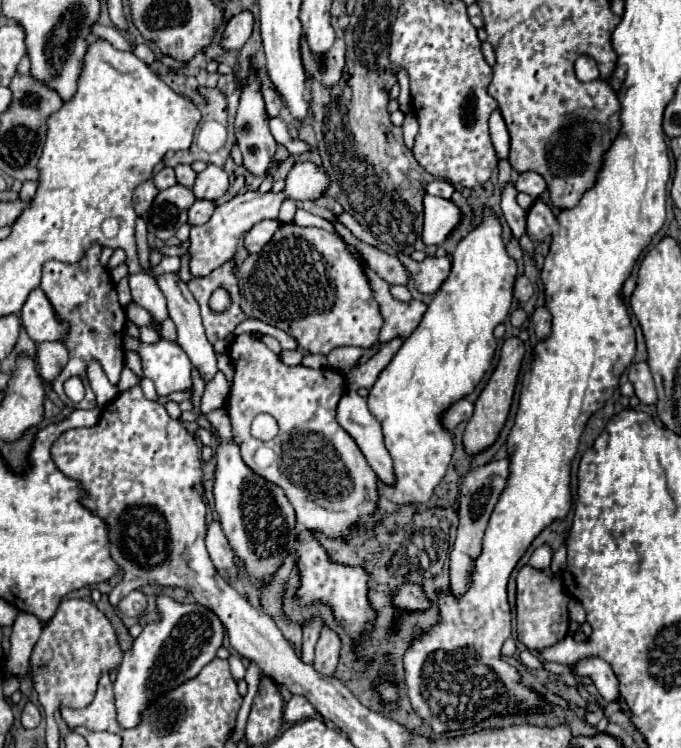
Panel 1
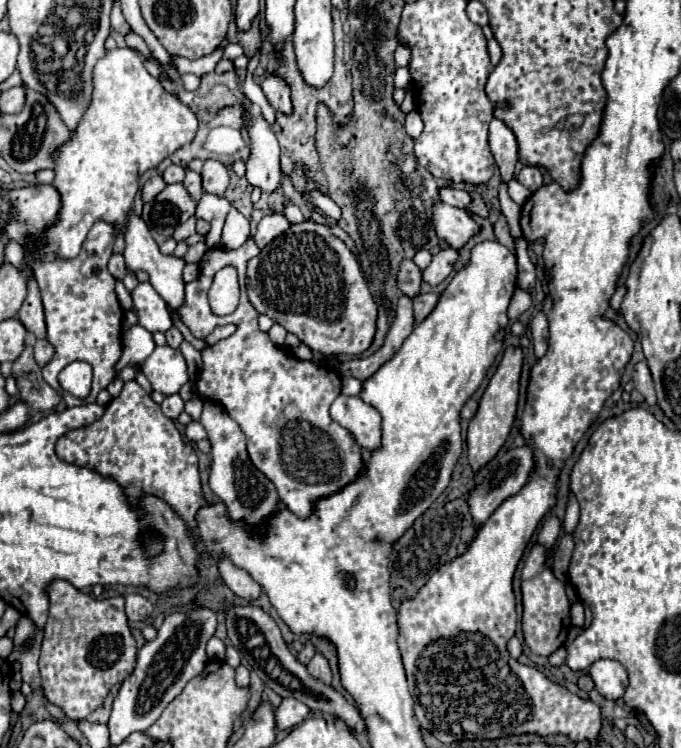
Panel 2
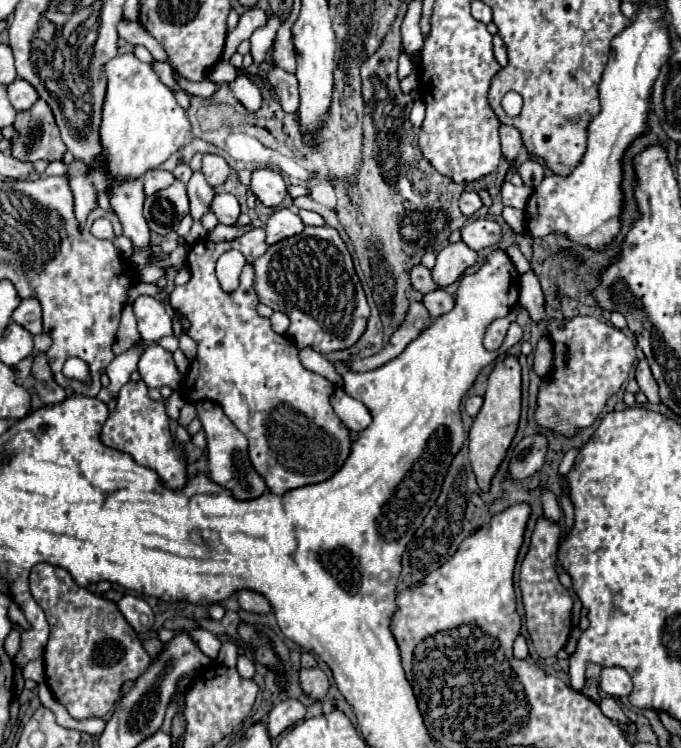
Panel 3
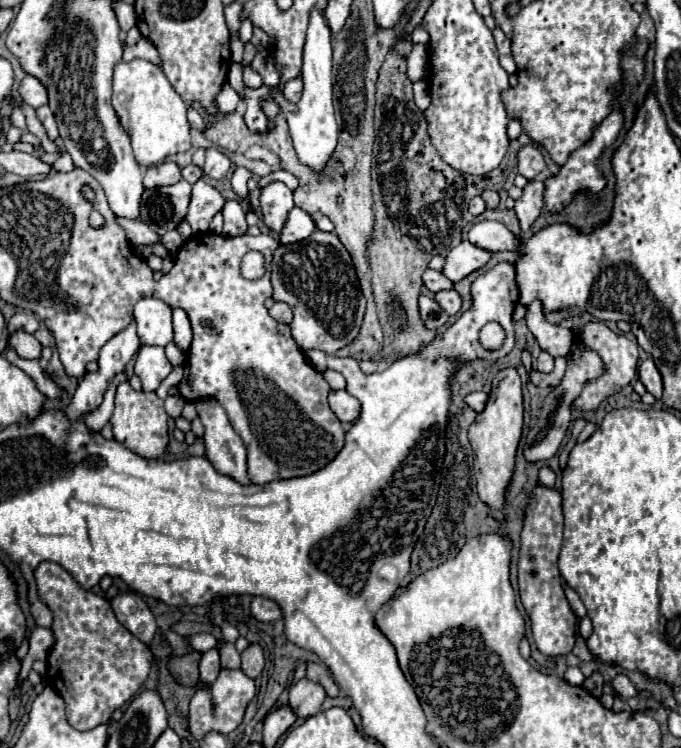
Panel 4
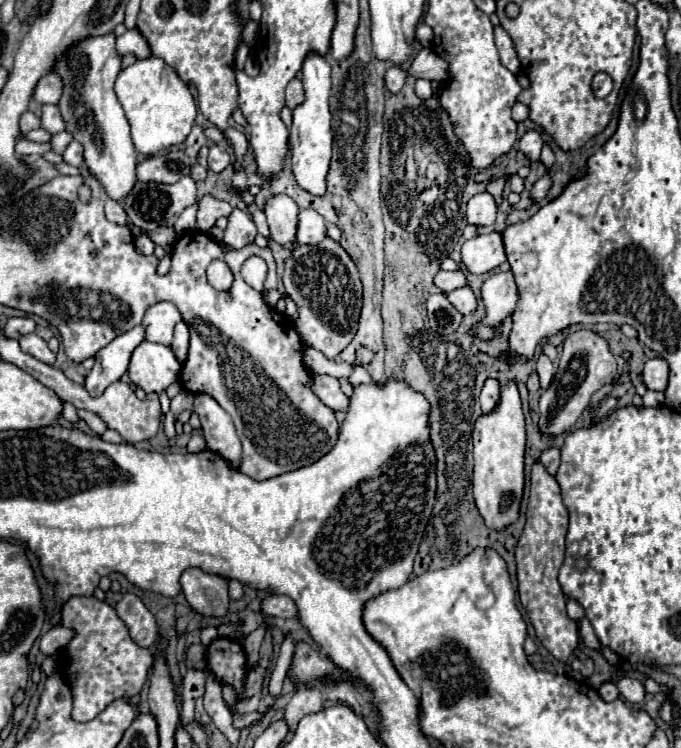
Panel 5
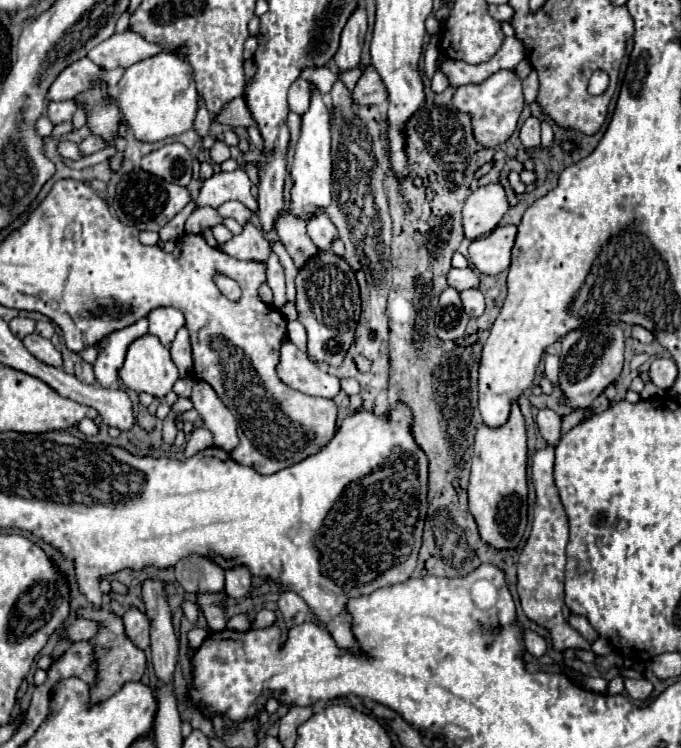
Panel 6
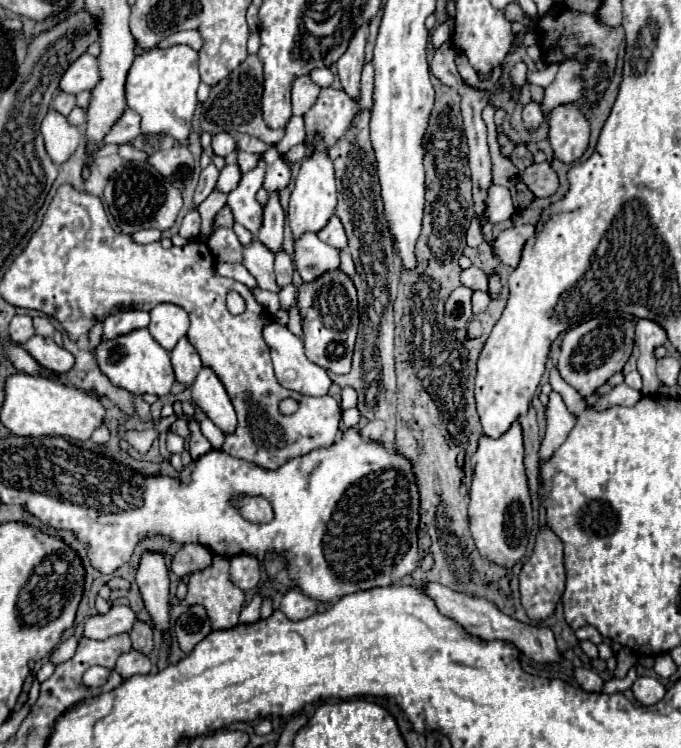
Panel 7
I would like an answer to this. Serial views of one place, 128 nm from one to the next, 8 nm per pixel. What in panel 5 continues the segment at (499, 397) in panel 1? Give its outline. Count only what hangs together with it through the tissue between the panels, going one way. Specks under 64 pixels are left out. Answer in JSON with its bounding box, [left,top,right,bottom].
[472,382,524,532]

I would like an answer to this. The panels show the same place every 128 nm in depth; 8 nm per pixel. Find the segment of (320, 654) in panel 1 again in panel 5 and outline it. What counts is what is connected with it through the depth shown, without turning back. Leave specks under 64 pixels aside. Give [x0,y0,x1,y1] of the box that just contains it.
[284,688,322,732]

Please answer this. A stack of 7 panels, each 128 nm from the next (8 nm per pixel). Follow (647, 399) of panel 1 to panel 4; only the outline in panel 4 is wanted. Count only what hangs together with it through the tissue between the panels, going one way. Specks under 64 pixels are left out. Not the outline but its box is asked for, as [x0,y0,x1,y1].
[638,358,662,398]

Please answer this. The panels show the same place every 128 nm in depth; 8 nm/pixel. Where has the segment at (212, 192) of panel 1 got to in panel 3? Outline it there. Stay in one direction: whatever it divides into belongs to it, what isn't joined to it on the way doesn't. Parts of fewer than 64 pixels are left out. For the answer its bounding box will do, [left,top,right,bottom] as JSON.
[202,154,230,186]

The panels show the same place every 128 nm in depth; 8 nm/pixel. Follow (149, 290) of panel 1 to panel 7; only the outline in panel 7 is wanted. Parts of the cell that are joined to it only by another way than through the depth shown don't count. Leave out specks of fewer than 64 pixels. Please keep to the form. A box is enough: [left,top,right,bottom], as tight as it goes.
[148,304,190,350]

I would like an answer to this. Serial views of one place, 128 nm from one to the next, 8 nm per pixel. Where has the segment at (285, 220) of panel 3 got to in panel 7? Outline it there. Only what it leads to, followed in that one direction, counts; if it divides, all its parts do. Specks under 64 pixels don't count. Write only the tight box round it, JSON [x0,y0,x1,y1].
[318,216,348,250]

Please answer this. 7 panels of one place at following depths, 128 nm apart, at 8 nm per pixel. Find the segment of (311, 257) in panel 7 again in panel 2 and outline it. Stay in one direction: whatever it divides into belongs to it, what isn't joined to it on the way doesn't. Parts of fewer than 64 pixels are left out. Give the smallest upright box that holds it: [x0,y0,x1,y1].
[246,118,280,192]

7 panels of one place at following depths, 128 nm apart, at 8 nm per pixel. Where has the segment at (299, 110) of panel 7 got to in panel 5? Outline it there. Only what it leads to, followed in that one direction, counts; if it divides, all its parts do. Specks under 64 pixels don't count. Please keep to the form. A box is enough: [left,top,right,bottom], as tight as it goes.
[286,78,304,110]

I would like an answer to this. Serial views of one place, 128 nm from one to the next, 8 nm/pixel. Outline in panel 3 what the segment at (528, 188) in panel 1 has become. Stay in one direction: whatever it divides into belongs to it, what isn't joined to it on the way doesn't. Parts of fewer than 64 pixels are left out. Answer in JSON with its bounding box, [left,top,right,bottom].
[518,158,544,188]

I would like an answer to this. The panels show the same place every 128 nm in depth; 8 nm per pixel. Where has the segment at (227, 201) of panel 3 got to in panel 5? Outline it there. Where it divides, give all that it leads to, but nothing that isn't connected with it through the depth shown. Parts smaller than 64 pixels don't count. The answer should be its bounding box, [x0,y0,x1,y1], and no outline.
[222,208,258,250]

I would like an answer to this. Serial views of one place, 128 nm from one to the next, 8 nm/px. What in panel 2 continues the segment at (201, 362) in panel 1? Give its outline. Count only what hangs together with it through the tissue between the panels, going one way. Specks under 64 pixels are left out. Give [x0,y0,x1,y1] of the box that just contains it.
[124,210,184,308]

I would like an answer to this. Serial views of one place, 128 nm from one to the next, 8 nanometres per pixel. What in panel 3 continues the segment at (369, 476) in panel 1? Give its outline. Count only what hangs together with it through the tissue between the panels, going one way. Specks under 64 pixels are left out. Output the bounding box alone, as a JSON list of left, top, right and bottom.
[170,228,350,494]

